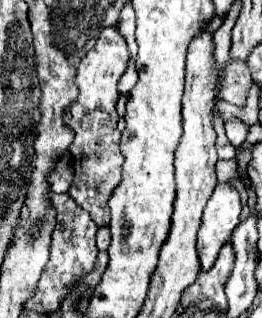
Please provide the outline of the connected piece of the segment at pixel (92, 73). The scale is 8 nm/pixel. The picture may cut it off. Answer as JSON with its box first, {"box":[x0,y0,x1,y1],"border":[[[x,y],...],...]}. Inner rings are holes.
{"box":[64,28,130,226],"border":[[[106,28],[106,32],[100,32],[94,50],[90,50],[78,66],[78,74],[76,74],[78,98],[64,112],[66,124],[76,134],[70,144],[70,152],[74,156],[74,182],[68,194],[76,200],[80,208],[84,208],[90,214],[90,218],[98,226],[110,224],[108,200],[114,188],[122,180],[124,156],[120,152],[120,132],[116,128],[118,122],[116,102],[120,96],[118,80],[128,66],[128,58],[130,58],[128,44],[118,34],[116,28]]]}

